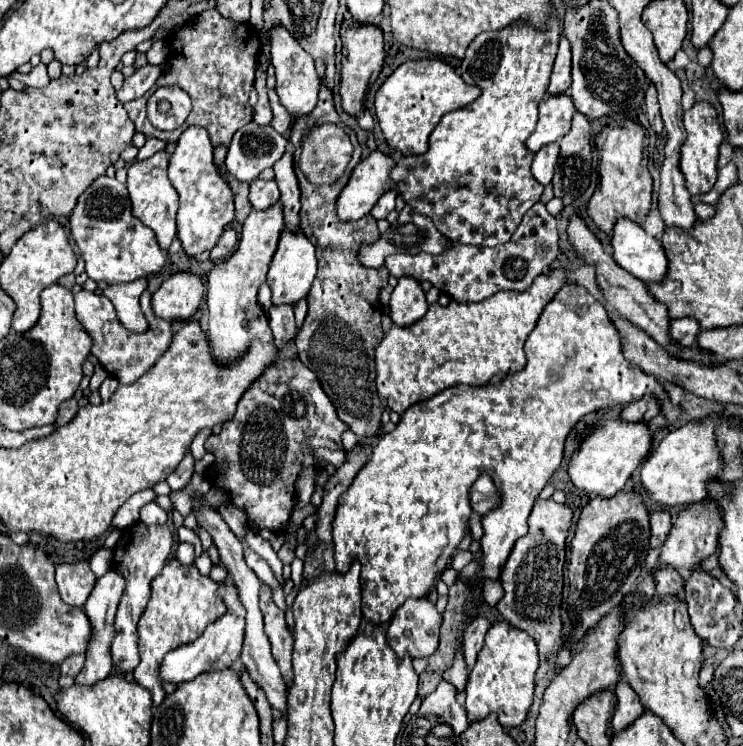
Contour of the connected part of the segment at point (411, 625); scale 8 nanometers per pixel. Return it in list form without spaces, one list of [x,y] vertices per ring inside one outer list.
[[[426,598],[408,600],[396,610],[388,626],[388,644],[400,658],[404,654],[412,658],[432,656],[438,648],[440,624],[442,616],[434,604]]]

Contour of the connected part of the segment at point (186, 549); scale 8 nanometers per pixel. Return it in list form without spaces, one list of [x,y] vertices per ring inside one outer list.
[[[180,542],[178,550],[176,550],[176,558],[182,560],[184,564],[192,564],[194,558],[196,558],[196,552],[194,552],[194,546],[188,544],[188,542]]]

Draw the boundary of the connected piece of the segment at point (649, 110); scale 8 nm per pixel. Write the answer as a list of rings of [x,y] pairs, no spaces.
[[[652,84],[648,86],[648,92],[646,92],[646,116],[650,120],[650,126],[656,134],[660,134],[664,130],[662,126],[662,120],[660,120],[660,104],[656,100],[656,88],[652,88]]]

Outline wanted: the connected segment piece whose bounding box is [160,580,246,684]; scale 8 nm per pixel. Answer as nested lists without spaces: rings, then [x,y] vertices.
[[[230,580],[222,584],[218,594],[224,598],[228,612],[220,620],[212,622],[198,640],[194,640],[192,644],[180,646],[180,648],[176,648],[176,650],[172,650],[172,652],[168,652],[164,656],[162,666],[160,666],[160,680],[162,682],[172,682],[172,684],[188,682],[188,680],[194,680],[194,676],[198,676],[202,672],[224,670],[224,668],[232,666],[232,662],[240,656],[242,638],[244,638],[244,616],[246,616],[246,610],[240,604],[238,592],[236,592],[236,588],[234,588],[234,584]]]

